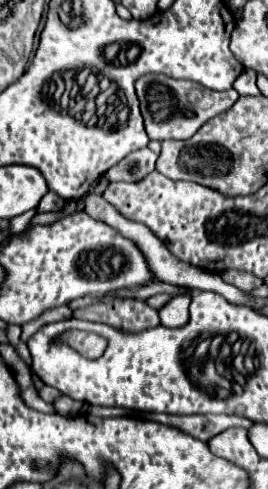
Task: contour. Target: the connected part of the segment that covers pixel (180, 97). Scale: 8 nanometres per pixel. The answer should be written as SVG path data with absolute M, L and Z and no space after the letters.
M146 73L136 81L136 95L140 101L140 111L144 117L144 127L150 139L190 139L208 119L228 111L238 101L238 91L210 91L194 81L170 79L160 73Z

